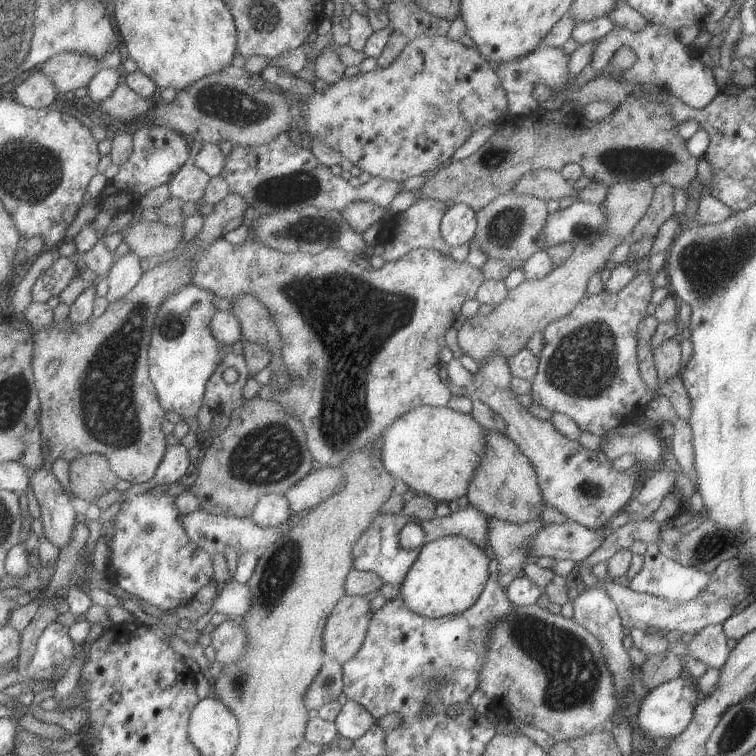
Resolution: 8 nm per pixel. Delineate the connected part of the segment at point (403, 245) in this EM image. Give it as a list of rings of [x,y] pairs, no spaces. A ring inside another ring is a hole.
[[[421,199],[405,212],[398,213],[382,223],[378,235],[377,248],[385,261],[399,260],[413,249],[428,248],[443,252],[455,260],[463,262],[469,256],[467,245],[450,245],[443,236],[441,225],[448,208],[444,202]]]

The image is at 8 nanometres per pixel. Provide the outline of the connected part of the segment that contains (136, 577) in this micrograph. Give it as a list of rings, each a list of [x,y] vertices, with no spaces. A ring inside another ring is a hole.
[[[167,490],[150,494],[147,491],[124,500],[115,516],[114,525],[108,530],[112,536],[111,568],[115,572],[109,576],[123,590],[156,606],[163,611],[189,604],[199,592],[215,580],[213,555],[196,543],[184,527],[184,515],[177,508],[178,494]]]

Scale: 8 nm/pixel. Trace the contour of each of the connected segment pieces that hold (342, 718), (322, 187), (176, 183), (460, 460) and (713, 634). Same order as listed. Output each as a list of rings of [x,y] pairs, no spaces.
[[[347,700],[342,706],[336,723],[339,732],[353,742],[365,736],[376,720],[365,706],[358,701]]]
[[[283,133],[274,141],[260,147],[235,147],[227,158],[223,178],[230,184],[231,193],[239,193],[257,212],[257,215],[272,215],[276,212],[321,207],[342,211],[357,201],[373,201],[386,209],[403,188],[397,181],[372,177],[368,183],[351,186],[341,175],[335,175],[329,167],[313,154],[307,139],[295,134]]]
[[[188,162],[168,183],[173,196],[197,203],[197,200],[203,201],[211,179],[195,162]]]
[[[420,406],[397,420],[385,436],[382,458],[387,470],[417,494],[449,503],[468,494],[475,473],[486,457],[486,428],[472,415],[449,407]]]
[[[722,624],[707,625],[694,633],[691,640],[686,643],[688,655],[707,667],[718,670],[729,652],[725,645],[726,640]]]

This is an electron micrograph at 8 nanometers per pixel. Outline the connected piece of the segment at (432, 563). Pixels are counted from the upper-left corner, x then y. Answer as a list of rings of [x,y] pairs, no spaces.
[[[459,535],[444,536],[425,543],[407,575],[401,597],[413,612],[432,619],[467,611],[480,599],[490,579],[492,559],[489,559],[486,551]]]

